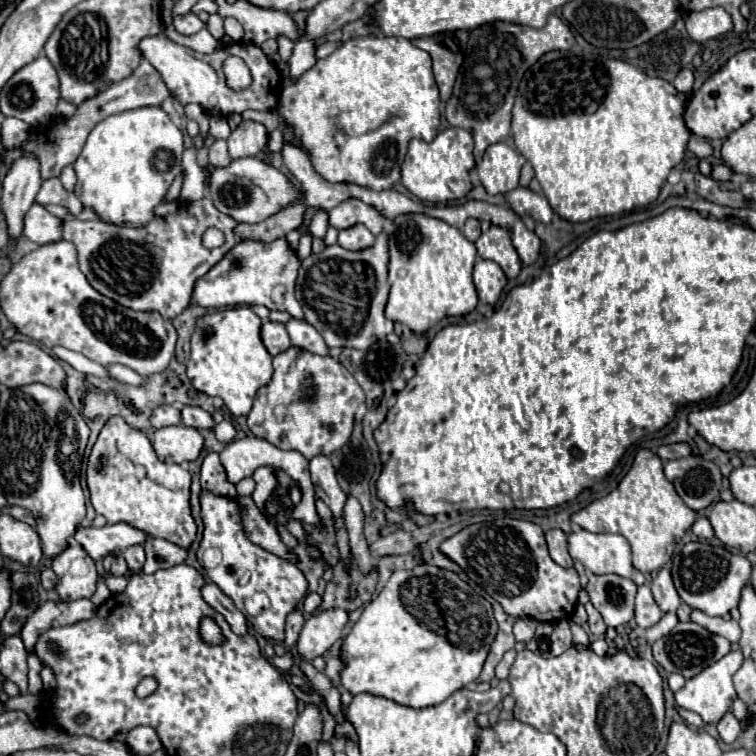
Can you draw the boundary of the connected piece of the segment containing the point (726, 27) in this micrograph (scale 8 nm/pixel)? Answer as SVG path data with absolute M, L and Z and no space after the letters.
M708 8L702 12L686 12L684 22L686 22L686 30L688 30L690 38L696 40L698 44L704 44L706 40L720 36L720 34L726 34L734 28L732 18L724 8Z

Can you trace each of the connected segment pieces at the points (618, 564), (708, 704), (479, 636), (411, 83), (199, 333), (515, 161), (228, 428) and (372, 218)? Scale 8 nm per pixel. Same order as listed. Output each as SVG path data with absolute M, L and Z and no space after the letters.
M574 528L568 536L568 552L594 574L618 574L622 578L634 574L628 540L620 534L592 534Z
M740 650L728 652L722 660L718 660L712 666L708 666L706 670L702 670L700 674L696 674L694 678L686 680L684 688L674 694L676 704L680 708L684 708L684 710L692 710L692 712L700 714L706 724L716 724L730 710L730 706L732 706L732 702L736 698L736 690L734 690L734 684L732 684L732 676L742 666L742 660L744 660L744 656L740 654Z
M420 564L412 570L396 570L392 572L382 592L370 604L366 604L362 616L358 618L358 622L354 622L354 626L342 640L342 688L346 688L352 696L368 692L410 708L440 704L450 694L478 678L496 630L498 624L494 620L490 602L478 596L454 572L428 564Z
M360 36L360 38L352 38L348 42L344 42L338 50L334 50L330 56L318 60L310 70L306 70L300 78L292 80L290 76L284 78L284 86L282 86L282 94L280 94L280 104L278 104L278 112L284 120L284 126L288 126L294 134L292 144L300 146L308 156L310 162L314 166L314 170L328 182L352 182L358 186L364 186L364 182L368 182L368 178L372 178L372 182L376 182L376 178L396 178L400 180L400 166L404 162L406 156L406 146L412 138L420 138L424 142L430 142L436 134L438 134L438 126L440 126L440 96L438 96L438 86L434 82L434 74L432 74L432 60L430 54L416 48L410 40L406 38L398 38L398 36Z
M248 306L206 314L196 322L188 378L196 390L208 396L220 396L234 416L248 414L256 390L272 378L272 356L262 344L260 326L262 320Z
M504 142L488 146L478 166L478 176L488 194L506 194L518 188L522 158Z
M223 420L219 424L216 424L213 430L217 440L222 443L227 444L235 439L236 430L232 423L227 420Z
M350 198L340 206L332 208L328 212L328 224L336 230L344 230L354 224L364 224L374 236L378 236L384 230L384 218L372 206L356 198Z

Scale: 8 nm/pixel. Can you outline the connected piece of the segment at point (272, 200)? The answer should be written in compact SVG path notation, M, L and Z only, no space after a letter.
M256 156L232 160L228 168L216 168L210 176L208 190L212 192L212 200L220 212L232 216L236 222L246 224L258 224L280 212L294 200L302 198L302 192L280 170L262 162Z

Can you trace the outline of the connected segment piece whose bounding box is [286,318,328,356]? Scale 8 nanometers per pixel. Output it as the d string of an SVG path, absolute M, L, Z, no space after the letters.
M292 318L288 324L286 324L286 330L290 334L290 340L292 340L292 346L296 348L302 348L302 350L308 350L312 354L320 354L320 356L326 356L328 354L328 346L326 342L322 340L320 332L310 326L308 322L300 322L296 318Z

